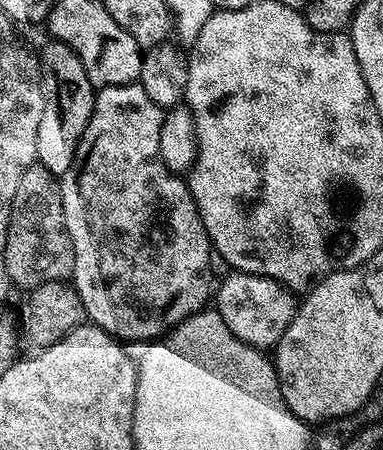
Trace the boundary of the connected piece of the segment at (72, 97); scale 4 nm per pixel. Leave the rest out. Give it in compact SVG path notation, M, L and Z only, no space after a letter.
M49 40L39 50L41 87L43 88L43 116L39 119L39 144L37 162L47 172L60 176L71 168L79 140L91 120L95 88L79 60L79 56L67 44Z

